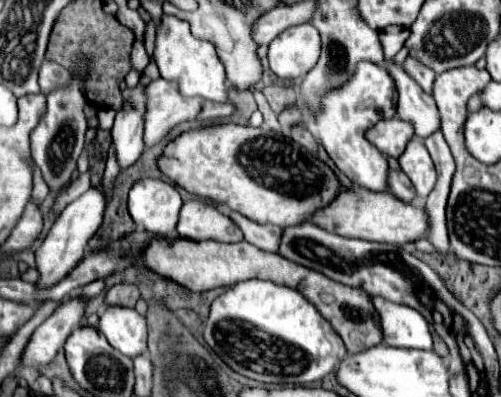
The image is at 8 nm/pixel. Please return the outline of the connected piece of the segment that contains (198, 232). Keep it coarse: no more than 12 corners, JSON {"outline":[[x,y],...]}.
{"outline":[[189,200],[177,232],[189,240],[241,242],[243,232],[213,204]]}

